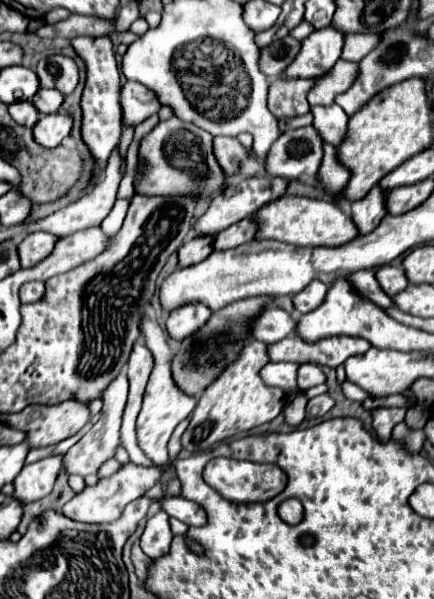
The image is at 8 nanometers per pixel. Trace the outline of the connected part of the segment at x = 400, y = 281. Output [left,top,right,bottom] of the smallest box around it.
[376,265,408,297]

